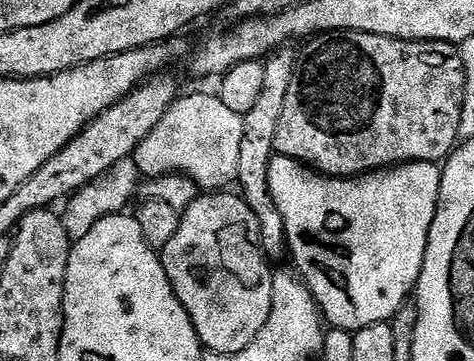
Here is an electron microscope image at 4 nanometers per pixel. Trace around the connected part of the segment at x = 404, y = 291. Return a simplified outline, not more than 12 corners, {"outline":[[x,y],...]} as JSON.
{"outline":[[276,154],[290,262],[332,328],[412,298],[440,164]]}

